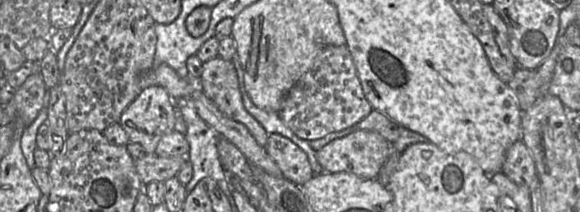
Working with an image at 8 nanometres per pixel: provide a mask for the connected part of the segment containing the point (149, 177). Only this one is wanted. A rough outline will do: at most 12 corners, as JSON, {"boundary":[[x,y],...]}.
{"boundary":[[187,156],[134,159],[144,185],[176,176]]}

